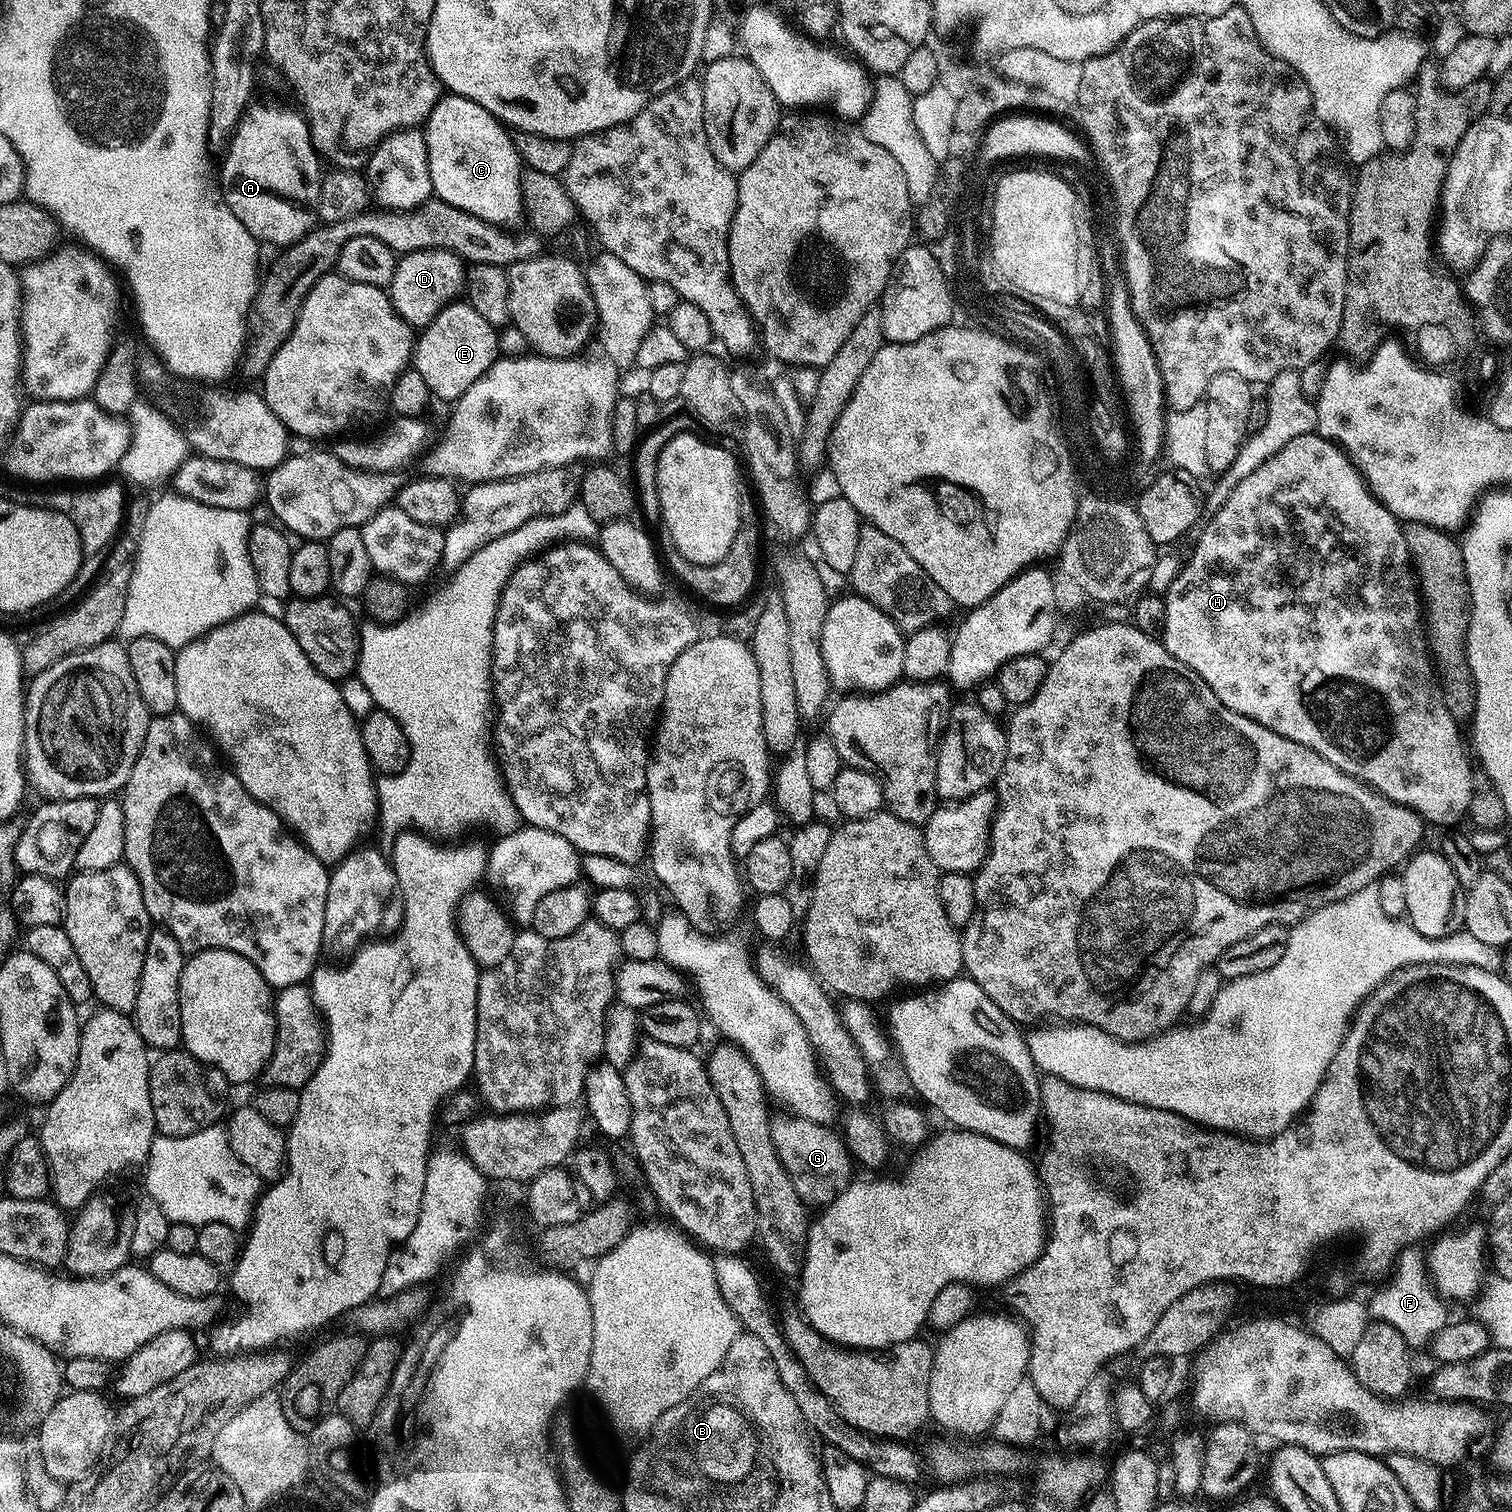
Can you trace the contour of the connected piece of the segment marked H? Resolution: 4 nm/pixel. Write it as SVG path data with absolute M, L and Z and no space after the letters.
M1307 432L1298 438L1293 438L1291 442L1286 442L1286 446L1282 446L1282 450L1278 450L1278 454L1274 454L1274 458L1266 458L1266 462L1262 462L1262 466L1258 466L1258 470L1254 470L1254 474L1250 474L1250 478L1244 478L1242 482L1238 482L1238 486L1228 495L1226 502L1222 502L1222 506L1218 511L1211 513L1207 517L1207 520L1203 527L1199 529L1199 532L1201 531L1200 537L1197 538L1196 545L1192 548L1192 557L1189 560L1185 559L1183 561L1178 578L1174 578L1174 582L1169 586L1164 596L1166 614L1164 615L1164 626L1162 629L1162 643L1169 654L1174 658L1178 658L1178 662L1185 664L1194 675L1201 676L1206 682L1206 686L1210 686L1210 690L1214 690L1216 697L1230 710L1234 710L1238 714L1242 714L1246 718L1258 722L1262 726L1272 730L1274 734L1278 734L1282 738L1288 738L1290 742L1296 742L1307 748L1313 748L1322 758L1326 758L1326 762L1338 766L1338 770L1342 770L1347 776L1353 776L1354 779L1360 780L1361 783L1375 789L1381 796L1386 797L1387 800L1393 800L1395 804L1401 804L1416 812L1420 816L1420 819L1429 825L1456 824L1460 819L1465 819L1468 816L1468 807L1472 801L1474 791L1474 785L1472 785L1473 761L1470 759L1470 752L1466 747L1465 737L1464 740L1460 737L1461 725L1450 714L1450 710L1446 710L1446 702L1442 698L1440 681L1436 675L1432 657L1428 650L1428 641L1422 619L1422 601L1412 561L1408 555L1404 530L1401 521L1396 519L1395 514L1390 510L1386 510L1386 506L1373 496L1372 489L1368 487L1364 477L1361 476L1360 469L1349 460L1347 452L1340 445L1333 444L1332 441L1327 440L1326 437L1316 432Z

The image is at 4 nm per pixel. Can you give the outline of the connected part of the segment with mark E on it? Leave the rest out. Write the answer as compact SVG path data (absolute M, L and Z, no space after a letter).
M467 302L446 305L419 333L414 344L414 366L437 401L459 400L474 382L478 382L478 378L487 374L500 352L497 335L497 329Z

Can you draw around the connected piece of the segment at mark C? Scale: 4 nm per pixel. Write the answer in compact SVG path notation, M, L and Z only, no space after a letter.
M444 94L428 115L423 133L435 199L445 200L450 206L458 206L458 210L466 210L466 214L474 214L491 224L512 226L516 219L521 219L524 210L520 189L522 161L513 133L495 116L478 106L478 102L470 102L470 98Z

